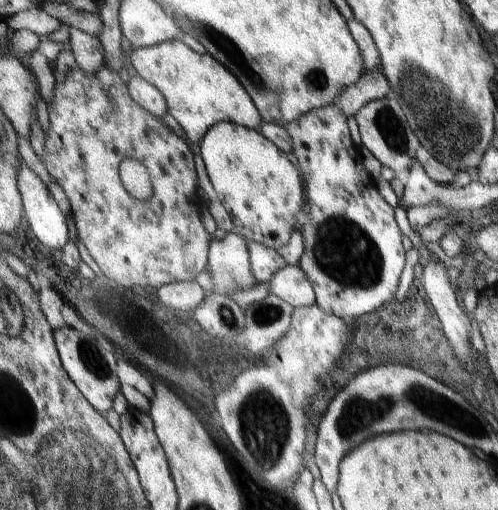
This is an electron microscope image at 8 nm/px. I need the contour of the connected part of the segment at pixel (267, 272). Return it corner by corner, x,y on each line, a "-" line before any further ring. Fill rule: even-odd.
245,239
245,241
248,245
252,275
256,277
258,283
268,283
276,271
288,265
277,250
254,243
250,239

